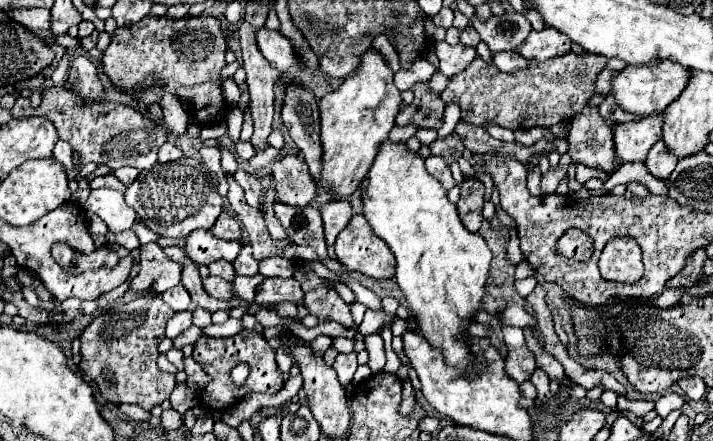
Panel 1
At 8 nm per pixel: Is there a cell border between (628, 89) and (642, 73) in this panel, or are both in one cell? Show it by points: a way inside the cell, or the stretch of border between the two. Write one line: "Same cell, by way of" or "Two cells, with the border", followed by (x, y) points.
Same cell, by way of (634, 82)

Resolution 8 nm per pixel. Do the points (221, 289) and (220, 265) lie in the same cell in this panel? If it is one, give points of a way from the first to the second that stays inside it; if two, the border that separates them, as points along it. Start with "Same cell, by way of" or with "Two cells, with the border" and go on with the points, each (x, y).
Two cells, with the border (210, 275), (221, 277), (223, 280), (233, 281)

